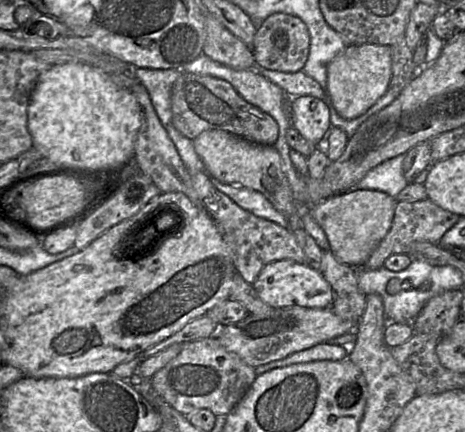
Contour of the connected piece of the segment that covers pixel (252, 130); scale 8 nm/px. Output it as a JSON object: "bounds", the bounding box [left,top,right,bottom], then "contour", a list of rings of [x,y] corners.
{"bounds":[171,72,279,146],"contour":[[[182,72],[171,92],[172,122],[189,139],[206,130],[222,130],[248,141],[273,146],[279,136],[279,126],[268,113],[247,102],[234,87],[212,76]]]}

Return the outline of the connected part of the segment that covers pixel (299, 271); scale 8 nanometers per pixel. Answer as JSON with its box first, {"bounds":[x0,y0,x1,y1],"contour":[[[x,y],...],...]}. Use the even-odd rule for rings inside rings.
{"bounds":[252,260,335,309],"contour":[[[293,260],[273,261],[264,266],[252,284],[263,302],[273,308],[300,306],[323,309],[332,305],[335,294],[319,270]]]}

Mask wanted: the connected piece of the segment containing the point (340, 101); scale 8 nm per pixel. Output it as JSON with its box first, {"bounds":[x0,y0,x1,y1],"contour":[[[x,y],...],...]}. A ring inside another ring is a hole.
{"bounds":[328,44,392,119],"contour":[[[376,44],[348,45],[328,65],[328,97],[344,119],[364,114],[388,90],[392,78],[391,46]]]}

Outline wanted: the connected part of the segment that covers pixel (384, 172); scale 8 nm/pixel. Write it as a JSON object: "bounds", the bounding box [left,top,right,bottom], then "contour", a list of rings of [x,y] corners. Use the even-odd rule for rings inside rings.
{"bounds":[352,155,408,198],"contour":[[[398,155],[382,162],[371,169],[352,189],[378,190],[396,198],[408,185],[402,169],[404,159],[405,155]]]}

